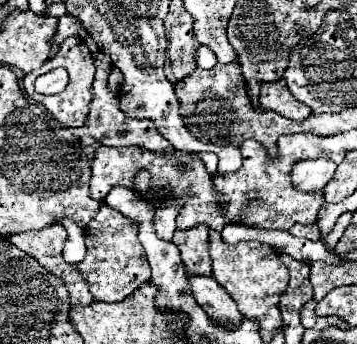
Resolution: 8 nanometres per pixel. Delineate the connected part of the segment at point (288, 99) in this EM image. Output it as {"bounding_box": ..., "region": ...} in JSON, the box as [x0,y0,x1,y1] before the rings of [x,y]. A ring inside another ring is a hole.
{"bounding_box":[259,81,311,121],"region":[[[269,81],[269,85],[261,85],[259,103],[263,109],[271,109],[291,121],[303,121],[311,115],[311,109],[289,93],[285,81]]]}

